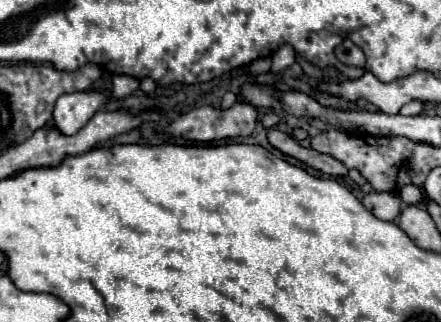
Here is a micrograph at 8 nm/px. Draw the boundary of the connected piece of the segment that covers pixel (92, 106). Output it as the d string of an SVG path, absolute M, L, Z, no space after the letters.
M96 91L62 95L54 107L54 129L58 129L64 135L78 133L88 123L88 119L98 109L102 109L102 105L104 105L104 95Z

